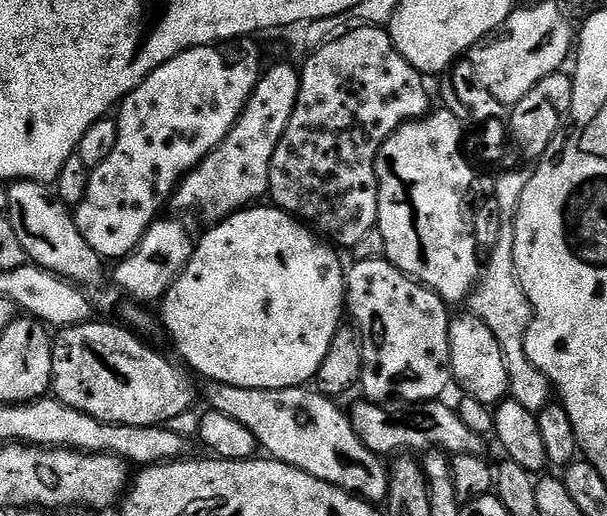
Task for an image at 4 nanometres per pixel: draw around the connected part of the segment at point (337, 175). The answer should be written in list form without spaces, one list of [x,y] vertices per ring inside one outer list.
[[[363,24],[357,25],[355,28],[357,30],[351,30],[351,28],[345,29],[339,36],[325,42],[323,46],[313,49],[311,53],[309,53],[312,55],[309,56],[308,63],[306,63],[305,66],[302,66],[302,69],[300,70],[300,91],[298,92],[298,104],[294,108],[294,116],[290,116],[290,124],[286,124],[286,132],[278,144],[278,152],[274,152],[274,160],[272,161],[272,167],[270,168],[270,184],[268,185],[271,201],[275,203],[279,209],[284,210],[287,214],[299,218],[301,222],[307,224],[313,231],[315,231],[317,235],[323,236],[329,243],[335,244],[337,247],[344,246],[344,248],[350,248],[354,244],[358,244],[358,240],[365,238],[374,228],[374,208],[378,204],[378,176],[376,175],[376,157],[382,148],[382,144],[393,134],[395,130],[399,128],[399,126],[405,126],[407,122],[414,122],[418,118],[423,118],[424,115],[429,113],[430,110],[430,105],[428,106],[428,90],[426,87],[424,87],[424,82],[426,82],[425,75],[416,71],[414,67],[412,67],[411,64],[409,64],[404,57],[398,53],[398,51],[394,48],[392,38],[389,36],[387,29],[379,26],[365,26]]]

